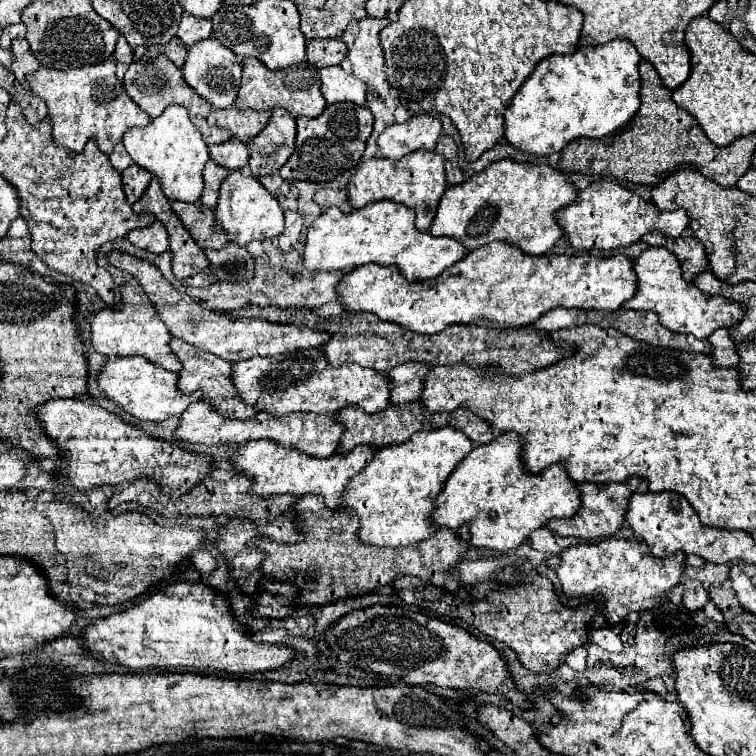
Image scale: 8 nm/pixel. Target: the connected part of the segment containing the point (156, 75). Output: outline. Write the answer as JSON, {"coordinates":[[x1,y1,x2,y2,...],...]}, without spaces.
{"coordinates":[[159,55,159,57,155,57,155,59,147,59,147,57,135,59,135,61,129,65,123,83,125,83,125,89,127,89,129,97,131,97,145,113,149,113,151,119,159,117,167,105,177,103,177,105,183,105,183,107,189,111,191,121,193,121,195,127,203,133,203,141,205,141,207,145,215,145,215,143,223,143,223,141,231,139,229,129,223,129,223,127,209,127,207,115,211,113,211,105,209,105,201,95,197,95,197,93,193,91,193,87,189,87,189,85,185,83,181,69,175,67,165,55]]}

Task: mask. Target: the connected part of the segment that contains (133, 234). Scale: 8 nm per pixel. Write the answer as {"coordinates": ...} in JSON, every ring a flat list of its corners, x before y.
{"coordinates":[[155,221,153,225,149,225,145,229,129,231,127,239,135,247,147,249,147,251,153,251,153,253,163,253,165,249,169,249,169,237,167,237,167,231,161,225,161,221]]}

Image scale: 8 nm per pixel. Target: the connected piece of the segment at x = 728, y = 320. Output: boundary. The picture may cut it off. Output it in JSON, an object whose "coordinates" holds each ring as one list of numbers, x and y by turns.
{"coordinates":[[649,247,635,259,637,273,637,293,633,299,623,303,625,309,655,311,659,321,677,333,691,333,697,339,707,339,719,327,733,327,745,317,745,305,737,305,733,299,721,295,705,295,693,283,687,283,681,273,681,263,665,247]]}

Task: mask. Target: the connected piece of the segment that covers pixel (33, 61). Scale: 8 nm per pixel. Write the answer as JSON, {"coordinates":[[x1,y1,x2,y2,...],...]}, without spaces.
{"coordinates":[[15,39,13,45,11,45,11,51,13,51,13,65,11,65,11,71,15,73,15,77,19,81,23,81,27,75,35,73,41,63,37,61,37,57,29,51,29,43,27,39]]}

